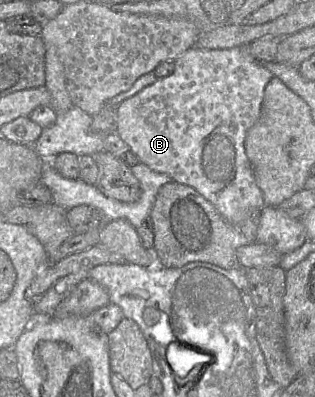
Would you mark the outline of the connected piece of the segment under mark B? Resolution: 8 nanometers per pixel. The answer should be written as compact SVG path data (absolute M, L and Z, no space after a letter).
M248 46L217 50L201 49L198 47L189 48L174 61L174 71L170 76L157 79L152 85L145 87L139 93L117 106L115 133L118 134L129 146L130 150L137 155L140 162L144 163L153 171L170 176L172 181L194 188L231 224L238 225L249 218L258 217L259 225L260 211L265 206L265 203L262 191L256 183L252 165L245 153L244 142L246 132L256 123L260 116L264 90L272 78L272 73L251 56L248 51Z

